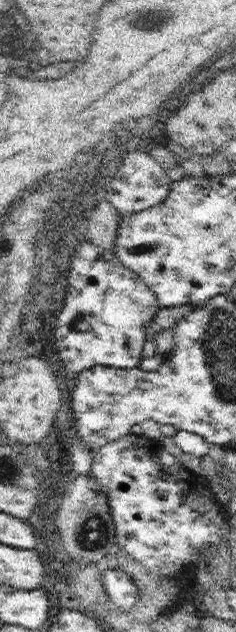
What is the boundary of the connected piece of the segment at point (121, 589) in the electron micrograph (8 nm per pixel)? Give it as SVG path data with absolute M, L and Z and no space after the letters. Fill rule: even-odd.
M107 569L107 572L101 572L101 581L103 581L103 590L116 606L118 614L127 614L132 606L135 606L139 598L137 585L122 569Z

